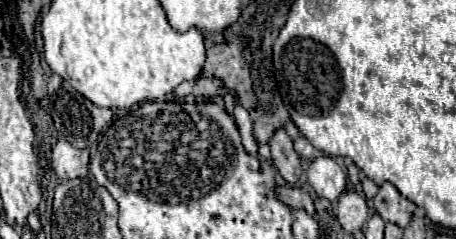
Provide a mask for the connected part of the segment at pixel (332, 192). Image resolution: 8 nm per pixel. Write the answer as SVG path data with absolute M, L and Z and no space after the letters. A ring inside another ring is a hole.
M328 155L316 157L308 167L308 181L314 187L316 195L336 201L346 187L346 175L342 167Z

